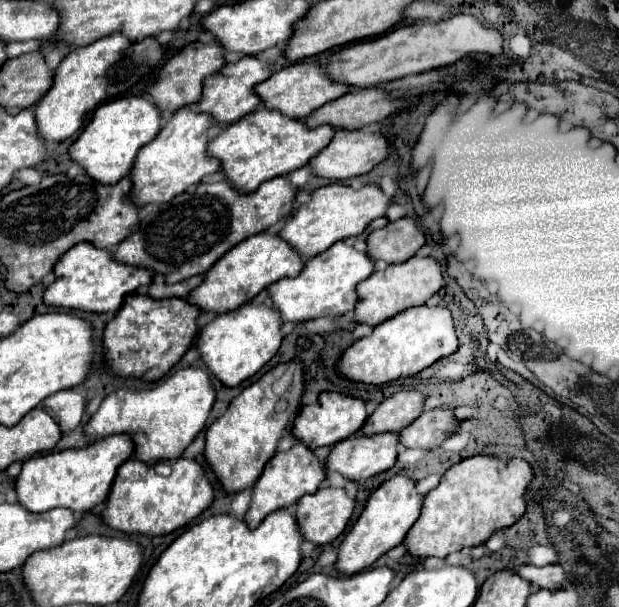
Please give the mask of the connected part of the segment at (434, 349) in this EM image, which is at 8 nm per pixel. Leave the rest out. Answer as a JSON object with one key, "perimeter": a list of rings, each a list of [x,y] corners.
{"perimeter":[[[415,306],[375,326],[371,336],[357,340],[345,350],[337,364],[337,372],[365,384],[385,384],[397,378],[407,378],[433,362],[451,356],[459,348],[455,322],[445,306]]]}

